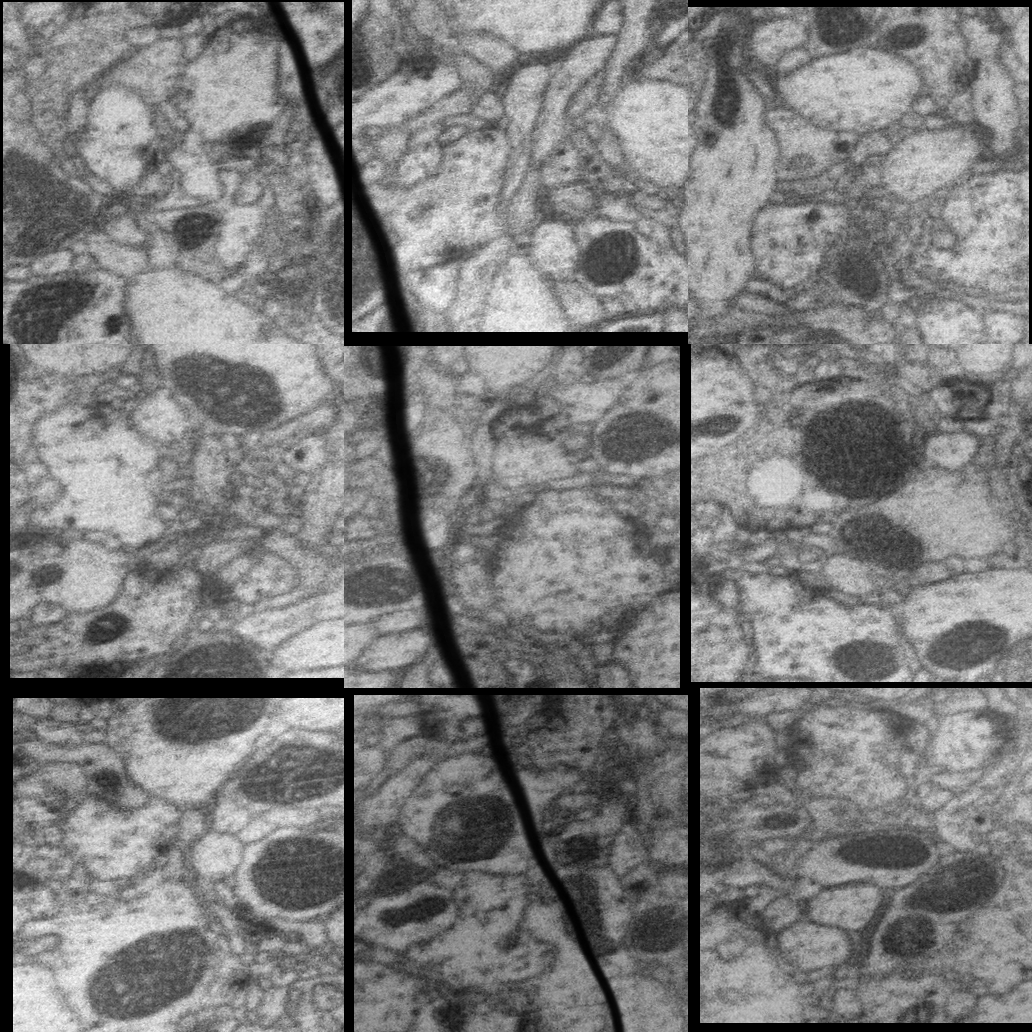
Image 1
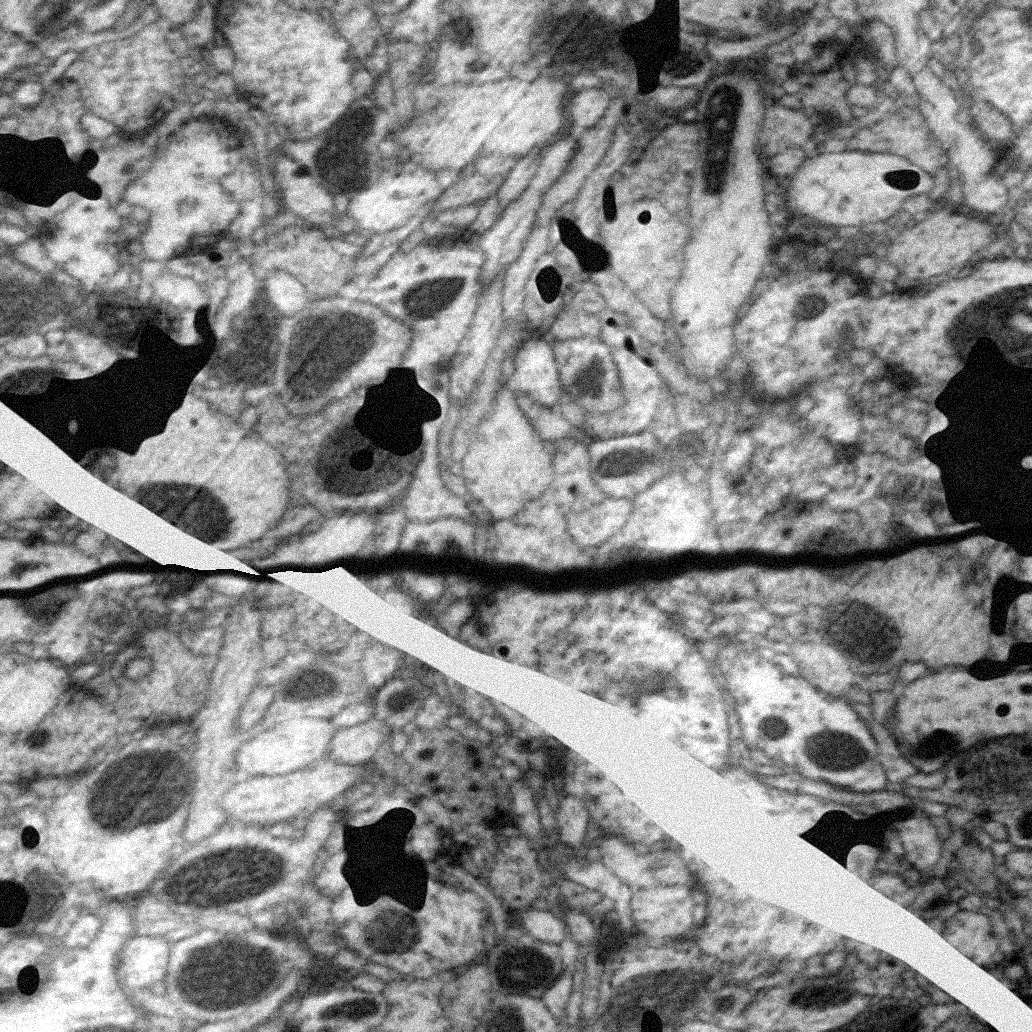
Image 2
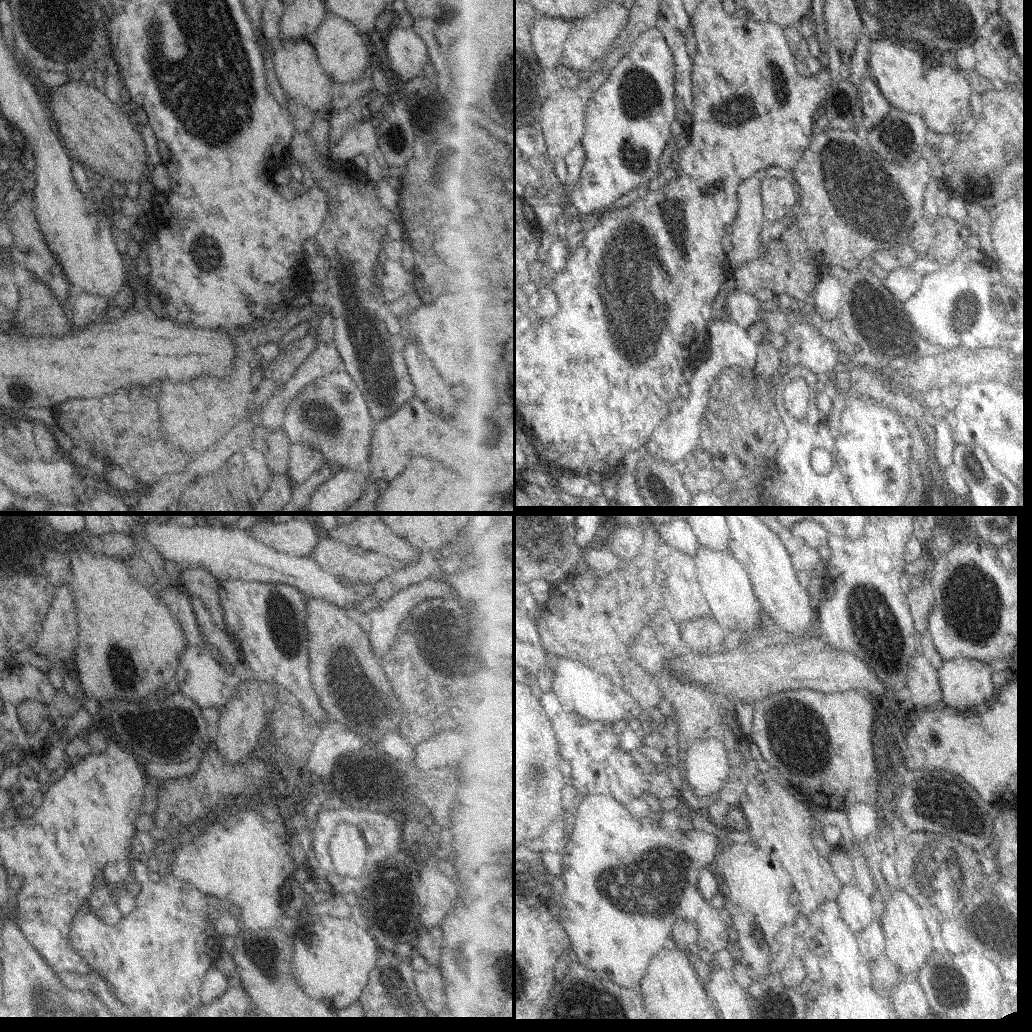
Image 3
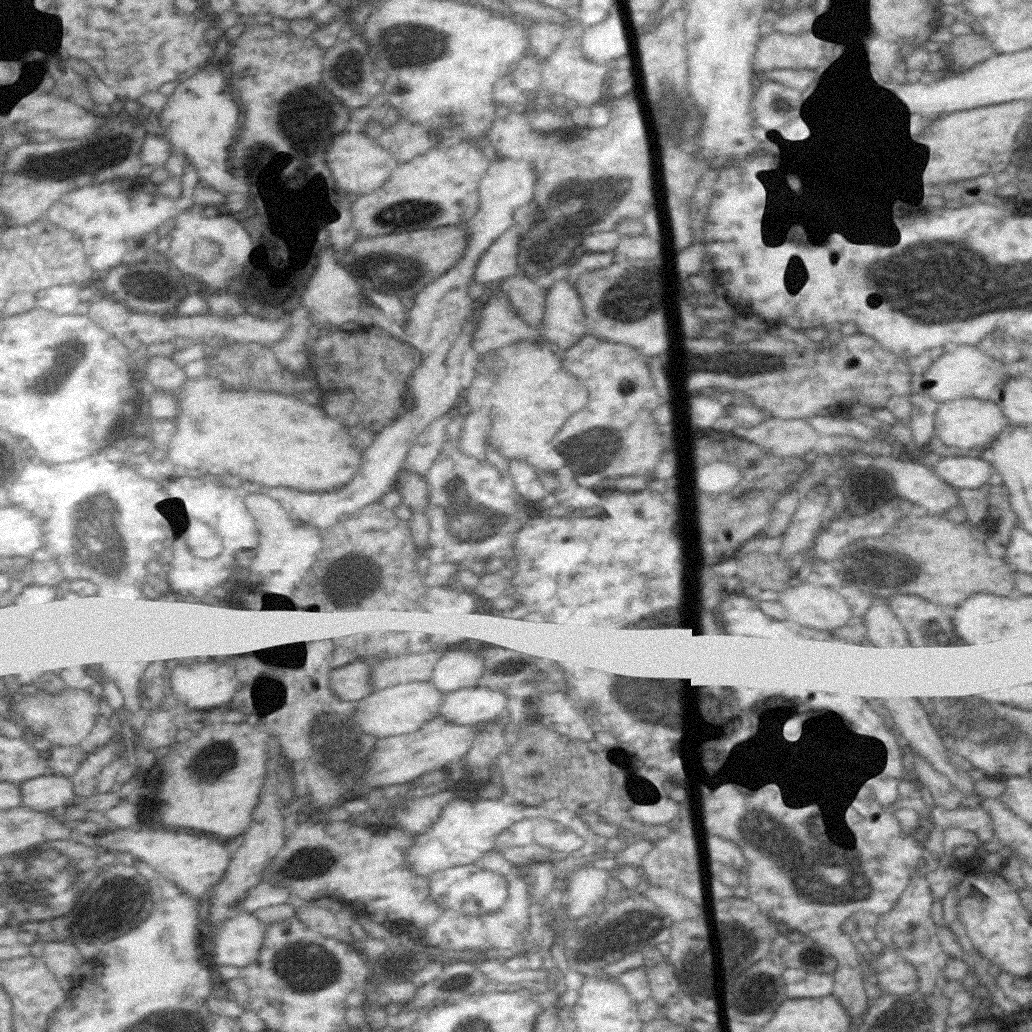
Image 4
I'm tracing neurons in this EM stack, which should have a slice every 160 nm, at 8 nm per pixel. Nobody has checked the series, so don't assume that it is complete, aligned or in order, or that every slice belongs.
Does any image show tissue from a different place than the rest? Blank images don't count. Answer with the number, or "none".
none

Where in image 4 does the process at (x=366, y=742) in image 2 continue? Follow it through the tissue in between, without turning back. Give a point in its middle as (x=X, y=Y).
(x=470, y=707)

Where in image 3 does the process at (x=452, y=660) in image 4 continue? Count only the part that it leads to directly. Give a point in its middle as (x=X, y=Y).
(x=679, y=534)

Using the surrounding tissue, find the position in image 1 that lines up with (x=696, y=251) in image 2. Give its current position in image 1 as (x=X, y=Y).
(x=705, y=156)

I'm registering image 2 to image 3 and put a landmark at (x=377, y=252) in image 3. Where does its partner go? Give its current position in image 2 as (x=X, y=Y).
(x=769, y=482)

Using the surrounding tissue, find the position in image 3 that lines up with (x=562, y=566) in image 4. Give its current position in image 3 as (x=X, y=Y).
(x=573, y=445)

